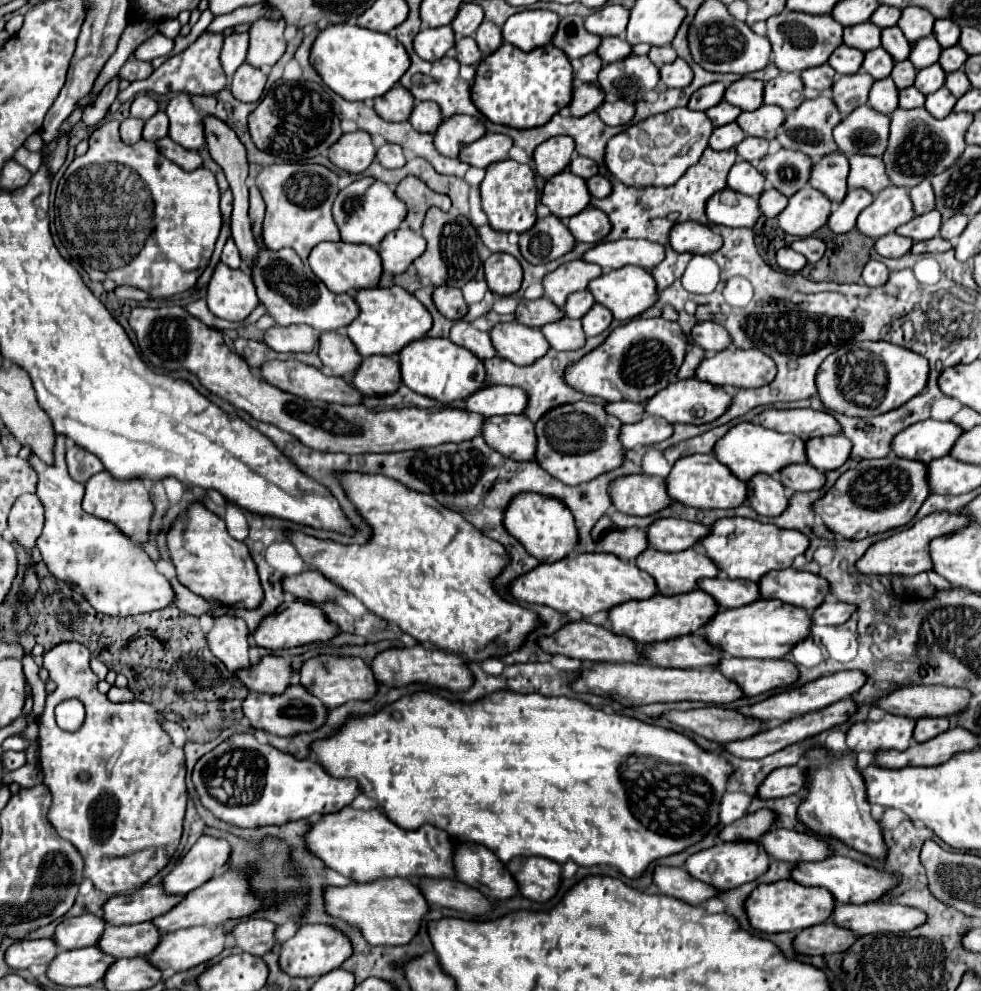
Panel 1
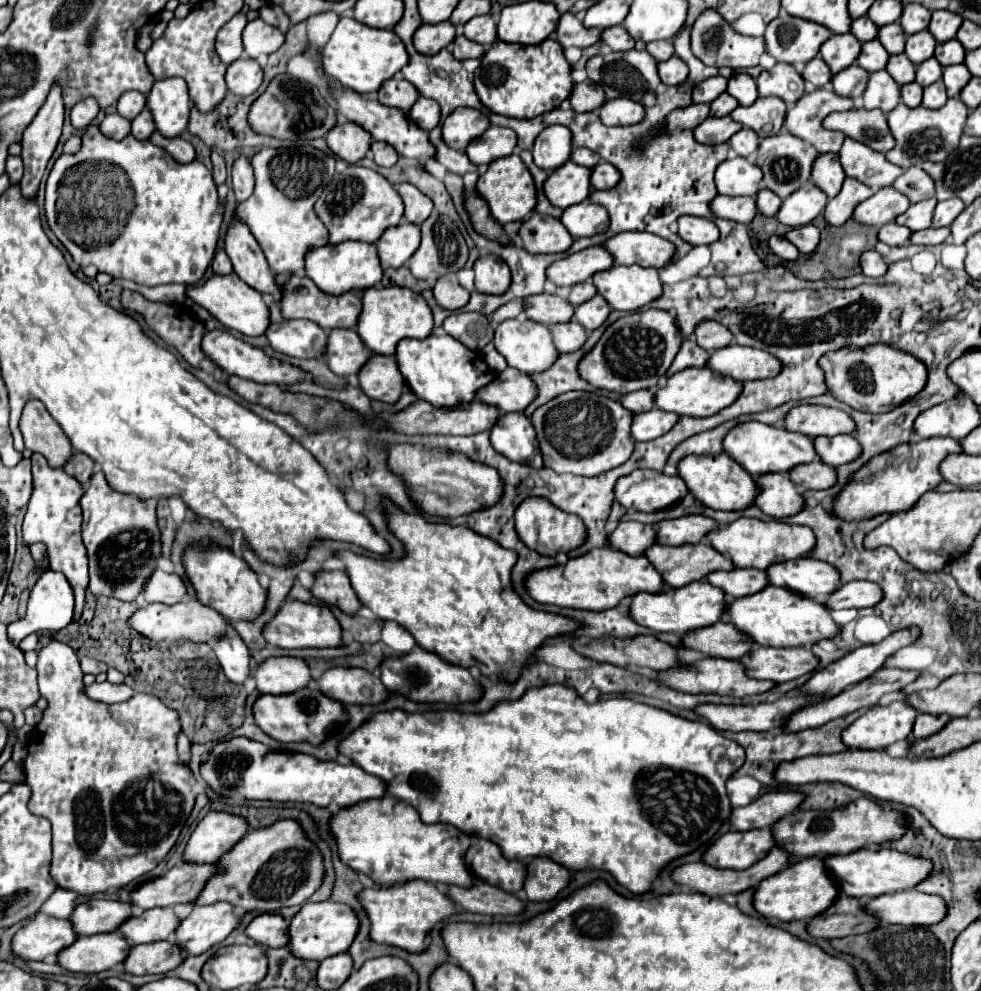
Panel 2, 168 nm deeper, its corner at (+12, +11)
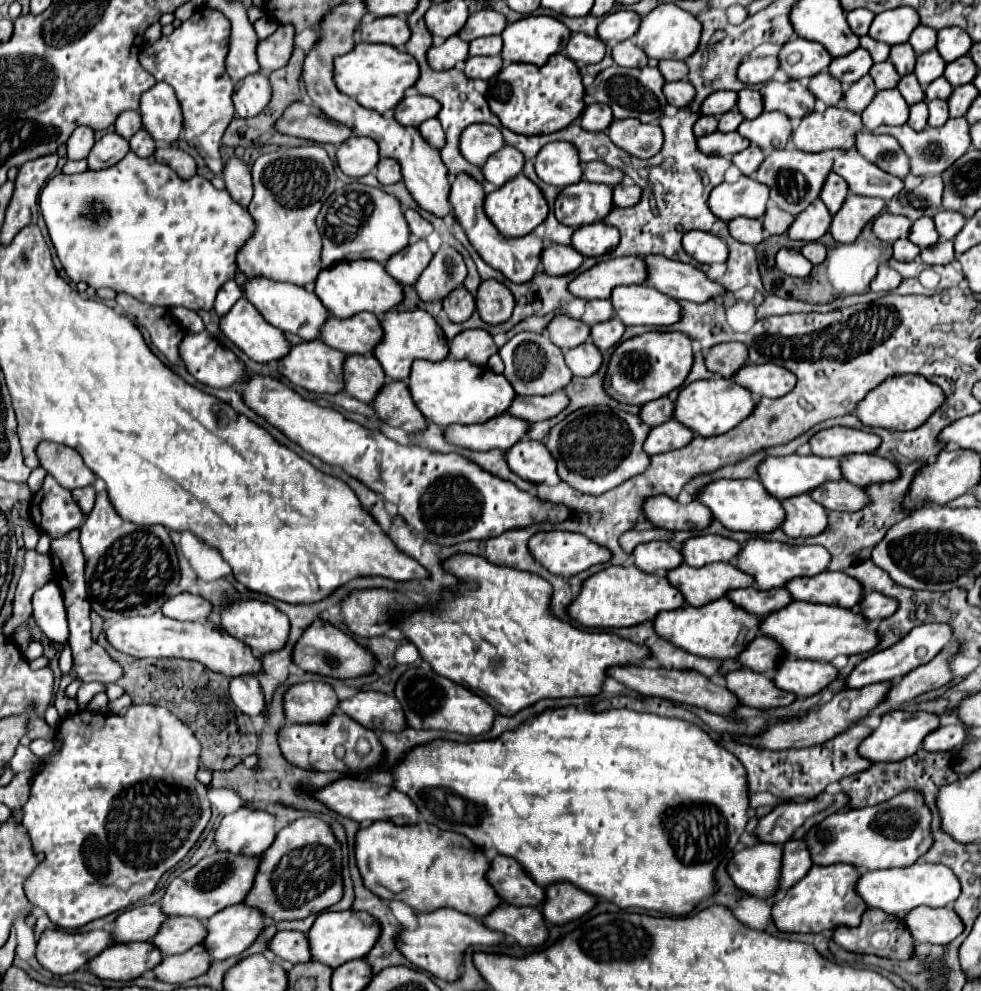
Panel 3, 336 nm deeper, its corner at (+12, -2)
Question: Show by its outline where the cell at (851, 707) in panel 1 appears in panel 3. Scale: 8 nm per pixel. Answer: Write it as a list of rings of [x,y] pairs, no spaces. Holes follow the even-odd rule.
[[[951,640],[951,644],[929,664],[915,668],[911,674],[903,676],[899,684],[893,684],[887,702],[907,702],[917,698],[923,692],[937,690],[947,686],[953,680],[951,672],[951,658],[959,652],[959,642]]]

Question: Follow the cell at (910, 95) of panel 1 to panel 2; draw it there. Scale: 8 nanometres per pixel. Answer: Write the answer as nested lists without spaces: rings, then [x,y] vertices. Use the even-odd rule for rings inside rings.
[[[917,83],[901,85],[901,101],[903,101],[905,105],[909,105],[909,107],[921,105],[921,97],[923,97],[921,85],[917,85]]]

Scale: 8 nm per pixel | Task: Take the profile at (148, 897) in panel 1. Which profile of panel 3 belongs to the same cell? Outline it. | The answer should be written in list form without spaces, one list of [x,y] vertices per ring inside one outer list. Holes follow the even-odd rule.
[[[211,852],[203,860],[199,860],[193,868],[185,870],[181,876],[171,880],[163,896],[161,908],[169,916],[195,916],[199,920],[207,920],[219,910],[241,904],[245,900],[245,896],[253,888],[259,864],[261,864],[259,856]]]

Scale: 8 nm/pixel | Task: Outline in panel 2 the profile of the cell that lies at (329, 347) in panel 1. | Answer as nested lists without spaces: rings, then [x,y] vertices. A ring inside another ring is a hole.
[[[331,329],[325,345],[325,363],[337,375],[357,373],[369,357],[369,349],[355,329]]]

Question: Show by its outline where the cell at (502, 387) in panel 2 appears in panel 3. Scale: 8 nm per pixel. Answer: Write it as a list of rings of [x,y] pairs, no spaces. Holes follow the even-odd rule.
[[[555,392],[547,398],[533,396],[533,398],[515,398],[511,404],[509,414],[515,414],[519,418],[527,418],[529,422],[541,422],[555,418],[569,406],[569,396],[565,392]]]

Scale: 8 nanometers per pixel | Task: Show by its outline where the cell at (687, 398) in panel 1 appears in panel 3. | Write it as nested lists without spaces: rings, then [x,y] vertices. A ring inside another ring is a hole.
[[[711,378],[711,380],[697,380],[679,392],[675,402],[675,420],[683,422],[689,430],[699,436],[715,436],[725,434],[727,430],[735,428],[755,410],[753,394],[739,386],[733,378]]]

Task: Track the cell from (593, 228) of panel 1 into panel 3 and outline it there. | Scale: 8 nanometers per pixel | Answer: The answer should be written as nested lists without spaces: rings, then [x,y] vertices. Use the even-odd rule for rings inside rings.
[[[595,222],[595,226],[581,226],[573,234],[573,248],[583,256],[603,256],[619,244],[619,230],[605,222]]]

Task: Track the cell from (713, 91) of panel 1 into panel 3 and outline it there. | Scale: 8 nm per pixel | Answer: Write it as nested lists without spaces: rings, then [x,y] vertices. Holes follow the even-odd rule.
[[[713,92],[705,98],[701,106],[701,114],[713,114],[721,116],[737,106],[737,92]]]

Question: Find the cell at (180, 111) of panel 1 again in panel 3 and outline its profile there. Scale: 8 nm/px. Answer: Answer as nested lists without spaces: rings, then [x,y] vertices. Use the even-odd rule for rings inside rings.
[[[157,82],[153,88],[141,94],[141,122],[143,128],[163,142],[175,142],[183,130],[183,116],[179,100],[171,86]]]

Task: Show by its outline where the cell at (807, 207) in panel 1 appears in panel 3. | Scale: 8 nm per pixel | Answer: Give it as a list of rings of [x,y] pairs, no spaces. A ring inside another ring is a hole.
[[[815,200],[803,214],[799,214],[793,224],[789,226],[787,234],[791,240],[803,240],[803,242],[815,242],[831,226],[831,212],[827,212],[827,206],[821,200]]]

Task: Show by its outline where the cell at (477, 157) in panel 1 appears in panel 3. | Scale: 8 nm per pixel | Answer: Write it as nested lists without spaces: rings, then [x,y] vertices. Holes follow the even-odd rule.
[[[503,146],[499,154],[493,154],[487,160],[487,164],[483,166],[483,174],[487,182],[493,182],[495,186],[503,186],[505,182],[519,176],[523,172],[523,166],[525,166],[525,156],[513,146]]]

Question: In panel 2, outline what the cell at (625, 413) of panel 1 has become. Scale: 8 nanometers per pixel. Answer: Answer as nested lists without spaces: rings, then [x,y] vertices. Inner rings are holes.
[[[633,391],[633,393],[621,395],[619,403],[621,403],[625,409],[629,409],[631,413],[641,413],[641,411],[653,409],[651,397],[653,397],[651,391]]]

